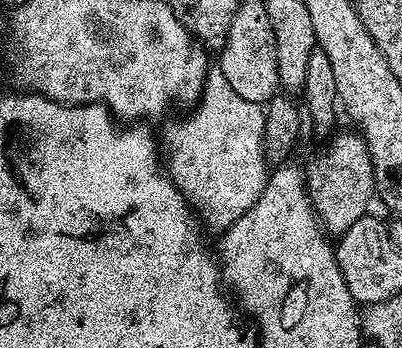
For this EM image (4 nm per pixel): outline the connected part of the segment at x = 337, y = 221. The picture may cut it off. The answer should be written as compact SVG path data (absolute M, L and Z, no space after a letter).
M335 130L323 142L327 143L323 145L322 152L304 167L306 191L310 194L310 203L314 207L314 214L318 216L322 230L330 237L340 237L345 231L352 229L352 225L356 225L356 221L360 221L360 217L364 217L371 210L370 198L376 195L374 166L372 165L372 157L368 153L368 145L362 140L361 134L357 130L349 130Z

